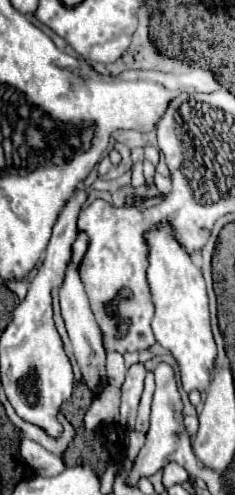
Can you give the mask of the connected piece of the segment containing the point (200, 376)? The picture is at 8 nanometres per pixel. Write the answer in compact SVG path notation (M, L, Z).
M159 223L147 229L145 241L147 241L147 259L149 259L147 283L155 305L155 315L151 321L155 339L159 345L163 345L175 355L179 363L183 389L187 393L191 393L193 389L205 391L213 375L213 361L217 349L209 325L209 307L207 307L203 273L193 263L191 255L183 249L183 245L179 245L171 223Z

